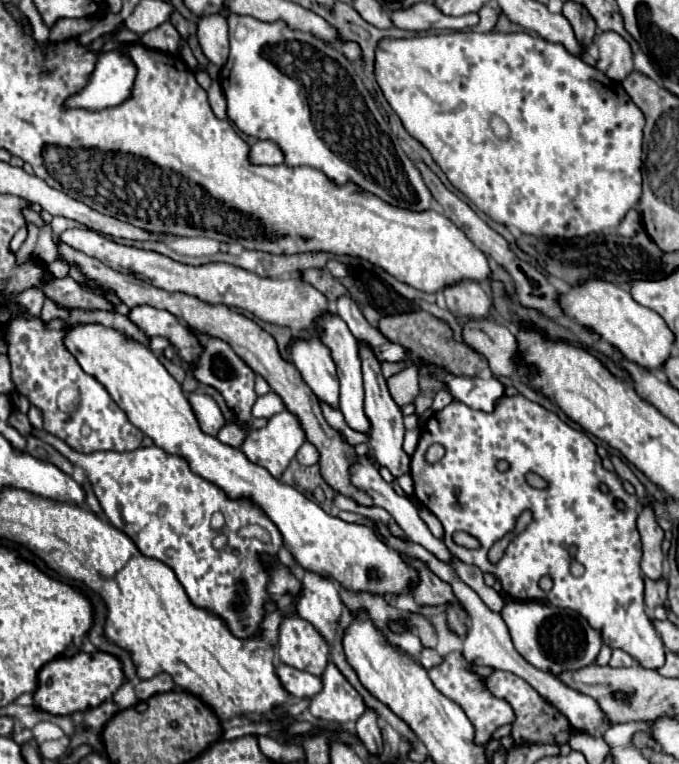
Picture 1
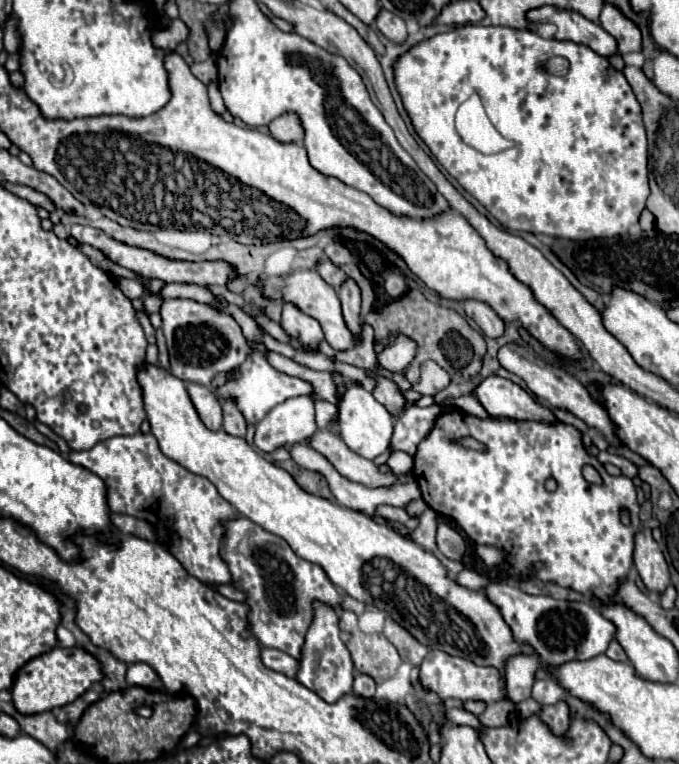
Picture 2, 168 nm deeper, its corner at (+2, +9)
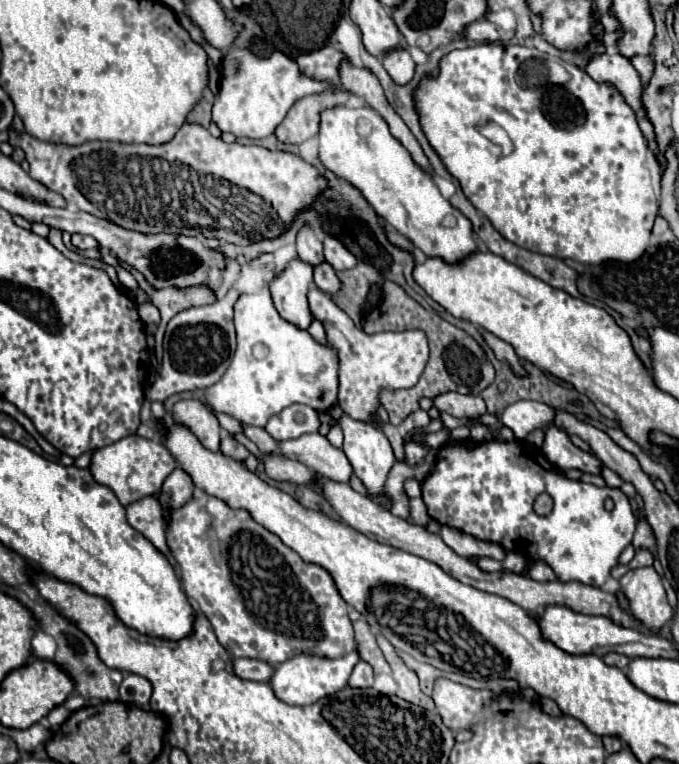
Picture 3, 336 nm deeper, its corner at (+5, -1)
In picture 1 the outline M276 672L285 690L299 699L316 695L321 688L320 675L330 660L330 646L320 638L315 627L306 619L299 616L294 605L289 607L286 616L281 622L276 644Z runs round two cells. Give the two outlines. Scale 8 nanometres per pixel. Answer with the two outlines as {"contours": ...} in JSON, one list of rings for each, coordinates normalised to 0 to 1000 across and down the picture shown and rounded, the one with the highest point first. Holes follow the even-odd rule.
{"contours":[[[[433,792],[414,814],[406,843],[408,866],[471,885],[486,864],[486,846],[464,821],[440,806]]],[[[408,866],[406,880],[420,903],[434,914],[455,914],[473,901],[471,885],[434,876],[421,868]]]]}

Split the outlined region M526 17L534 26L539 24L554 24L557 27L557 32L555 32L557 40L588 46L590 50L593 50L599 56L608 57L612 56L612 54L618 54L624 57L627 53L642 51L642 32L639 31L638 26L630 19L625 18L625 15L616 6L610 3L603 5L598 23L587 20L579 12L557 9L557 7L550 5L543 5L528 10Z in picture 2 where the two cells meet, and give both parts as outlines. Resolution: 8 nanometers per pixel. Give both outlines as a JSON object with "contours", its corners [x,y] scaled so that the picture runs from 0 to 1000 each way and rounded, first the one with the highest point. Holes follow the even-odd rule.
{"contours":[[[[890,5],[882,30],[909,54],[907,71],[919,75],[923,69],[946,67],[946,42],[907,8]]],[[[800,7],[778,13],[775,22],[788,33],[816,31],[820,35],[820,52],[845,55],[866,60],[882,73],[901,73],[909,69],[909,54],[884,30],[865,26],[853,16],[820,12],[817,8]]]]}

